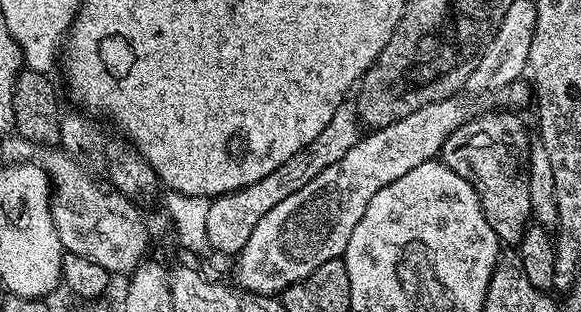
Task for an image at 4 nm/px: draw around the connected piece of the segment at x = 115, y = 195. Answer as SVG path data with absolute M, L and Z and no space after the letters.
M50 150L40 164L45 168L52 185L50 208L56 233L66 252L80 254L80 258L92 258L111 274L130 272L147 259L146 247L150 236L146 224L137 212L135 201L111 188L97 175L81 168L77 162L61 150Z

